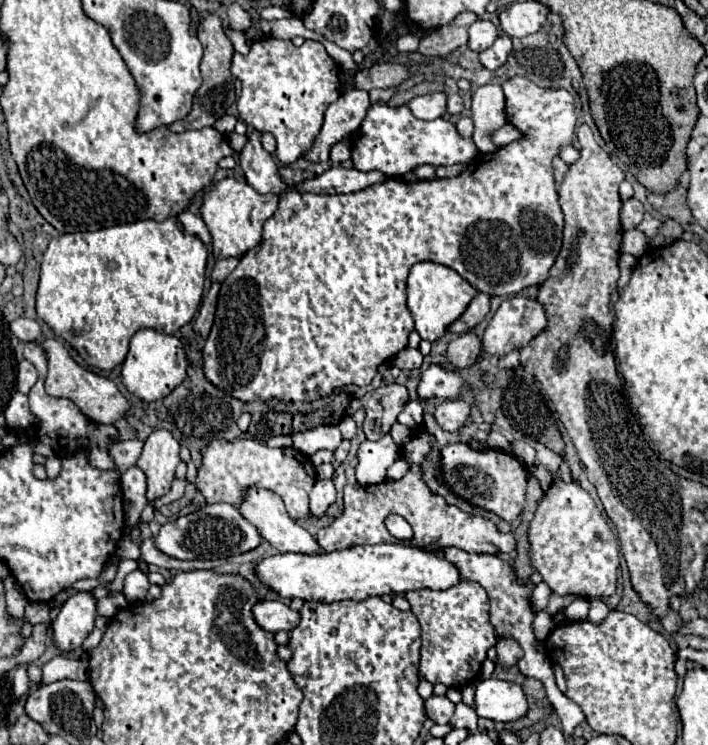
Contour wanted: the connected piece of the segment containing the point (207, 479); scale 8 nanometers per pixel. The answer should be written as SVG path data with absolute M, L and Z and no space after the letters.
M213 440L203 452L203 466L199 468L195 486L209 504L227 502L237 506L241 490L247 486L267 488L279 494L291 518L309 516L309 458L295 448L269 448L257 440Z

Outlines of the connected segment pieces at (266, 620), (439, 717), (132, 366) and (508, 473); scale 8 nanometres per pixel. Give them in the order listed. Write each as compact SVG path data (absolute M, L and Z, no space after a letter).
M259 602L253 608L257 624L267 632L279 632L279 630L293 630L299 626L299 612L291 610L283 602Z
M446 695L431 696L427 700L427 716L437 722L437 724L447 724L451 720L455 710L455 704L453 704Z
M141 328L131 338L131 348L123 362L121 378L131 394L135 394L145 402L155 402L171 394L171 390L175 390L175 386L179 386L179 382L187 378L187 366L189 362L187 362L185 346L177 336L161 334L153 328Z
M447 444L439 450L439 462L439 478L451 492L455 492L455 496L467 500L471 506L489 510L507 522L513 522L521 514L527 488L527 468L515 456L493 448L473 450L469 444Z

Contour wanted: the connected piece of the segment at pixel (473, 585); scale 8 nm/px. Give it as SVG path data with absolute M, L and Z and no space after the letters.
M459 582L447 590L413 590L407 592L405 598L411 604L411 612L417 616L419 624L421 624L421 638L423 638L423 646L421 646L421 670L419 670L419 678L425 678L433 684L443 682L447 686L453 688L463 688L465 684L469 684L471 680L475 680L481 672L481 664L487 658L487 650L497 642L495 638L495 630L489 624L489 600L487 600L487 592L477 584L477 582Z

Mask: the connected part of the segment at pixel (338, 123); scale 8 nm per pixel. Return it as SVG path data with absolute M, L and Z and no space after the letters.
M359 88L343 92L339 100L333 102L325 112L319 138L313 142L311 150L305 150L303 158L309 162L329 162L331 148L361 126L369 106L369 92Z

